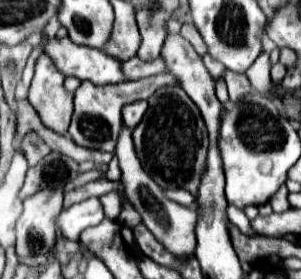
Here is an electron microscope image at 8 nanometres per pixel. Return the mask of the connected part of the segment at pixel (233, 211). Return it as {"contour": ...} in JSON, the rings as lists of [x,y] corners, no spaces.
{"contour":[[[229,206],[229,220],[231,220],[231,224],[235,224],[245,236],[259,236],[259,234],[251,228],[251,220],[245,216],[245,212]]]}

